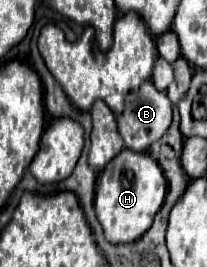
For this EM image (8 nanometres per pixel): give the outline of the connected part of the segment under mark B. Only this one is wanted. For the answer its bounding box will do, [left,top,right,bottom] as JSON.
[118,80,172,152]

